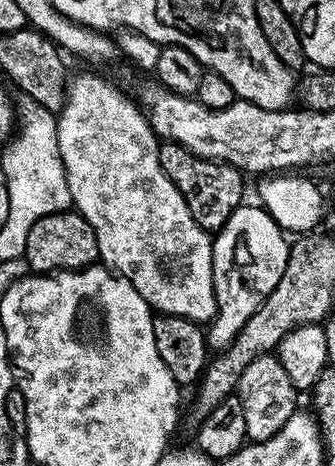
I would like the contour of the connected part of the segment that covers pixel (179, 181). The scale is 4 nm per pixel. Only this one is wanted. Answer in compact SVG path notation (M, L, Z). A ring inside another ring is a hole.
M169 142L159 143L156 159L162 175L169 178L176 190L180 190L192 218L196 218L198 225L211 234L221 232L230 215L243 203L243 173L230 164L205 160L202 156L194 156L187 148Z

